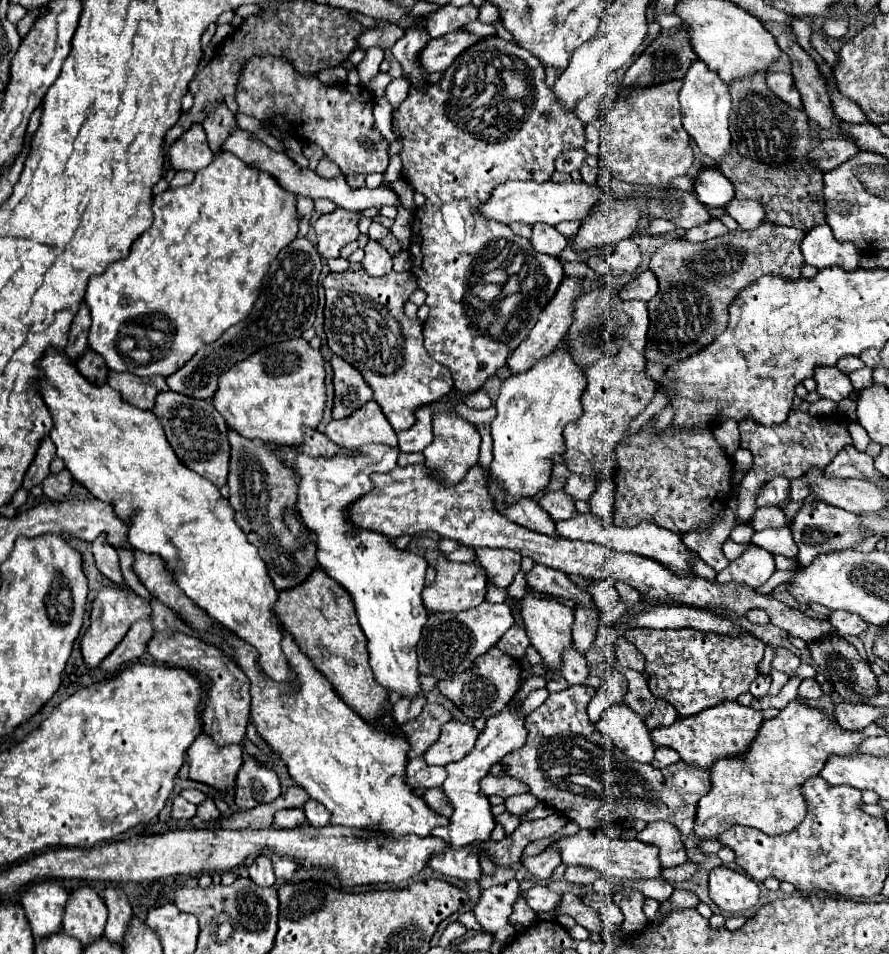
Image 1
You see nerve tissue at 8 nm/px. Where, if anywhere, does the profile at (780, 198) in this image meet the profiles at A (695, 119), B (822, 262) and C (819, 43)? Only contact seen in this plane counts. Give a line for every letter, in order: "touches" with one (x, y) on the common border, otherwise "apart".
A: touches (728, 122)
B: touches (815, 226)
C: apart

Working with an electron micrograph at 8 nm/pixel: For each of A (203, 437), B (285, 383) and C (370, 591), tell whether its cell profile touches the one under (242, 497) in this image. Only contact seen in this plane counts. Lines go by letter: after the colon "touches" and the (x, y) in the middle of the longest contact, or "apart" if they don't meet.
A: touches (229, 456)
B: touches (249, 439)
C: touches (297, 488)

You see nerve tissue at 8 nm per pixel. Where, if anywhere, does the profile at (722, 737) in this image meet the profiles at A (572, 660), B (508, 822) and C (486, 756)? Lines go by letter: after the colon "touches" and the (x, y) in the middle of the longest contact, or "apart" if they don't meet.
A: apart
B: apart
C: apart

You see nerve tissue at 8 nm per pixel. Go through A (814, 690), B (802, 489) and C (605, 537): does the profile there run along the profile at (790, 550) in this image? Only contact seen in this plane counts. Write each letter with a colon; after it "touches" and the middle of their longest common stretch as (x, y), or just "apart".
A: apart
B: apart
C: apart

